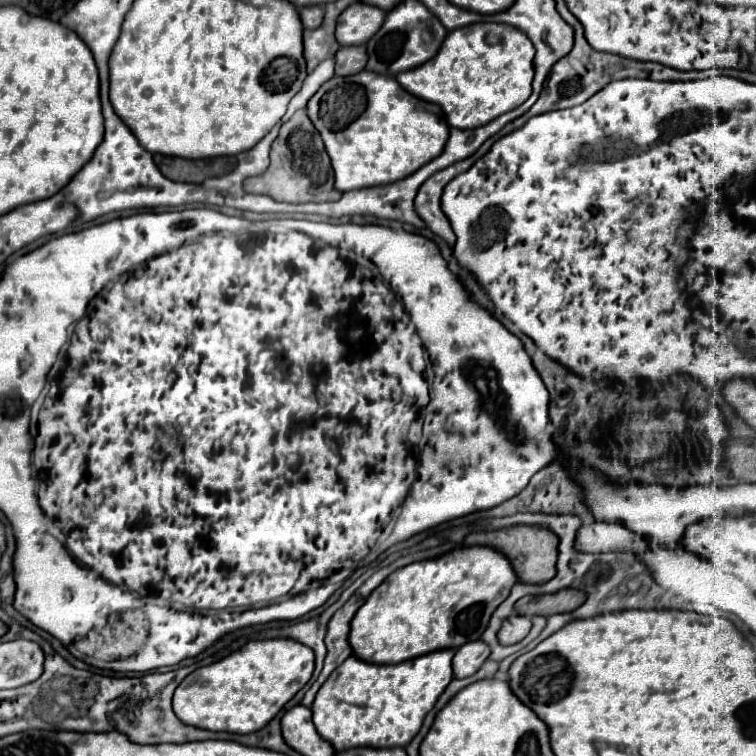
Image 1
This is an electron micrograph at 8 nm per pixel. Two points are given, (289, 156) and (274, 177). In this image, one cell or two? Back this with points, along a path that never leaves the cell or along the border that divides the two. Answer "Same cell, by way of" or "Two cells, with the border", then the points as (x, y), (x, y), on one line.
Same cell, by way of (287, 170)

